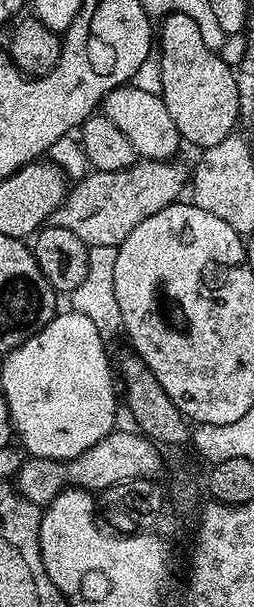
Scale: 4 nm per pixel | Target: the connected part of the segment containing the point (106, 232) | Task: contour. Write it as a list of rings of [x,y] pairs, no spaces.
[[[145,159],[121,171],[93,170],[67,196],[67,206],[72,206],[70,226],[89,248],[94,245],[119,247],[126,237],[146,217],[166,209],[181,198],[180,190],[186,187],[186,167],[177,161]]]

